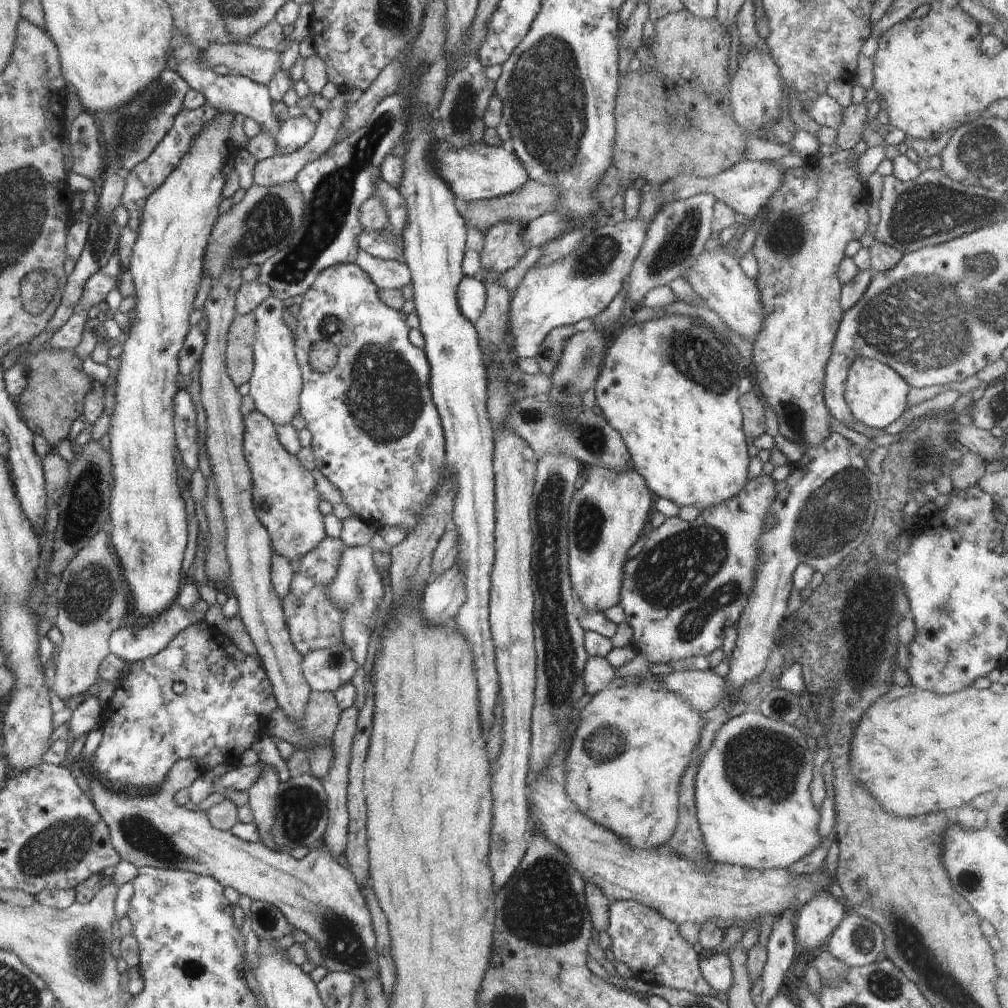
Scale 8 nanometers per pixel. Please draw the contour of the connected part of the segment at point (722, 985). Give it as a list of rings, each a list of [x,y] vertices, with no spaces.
[[[703,951],[699,954],[699,969],[701,970],[704,980],[706,980],[706,982],[708,982],[714,990],[717,990],[718,992],[727,992],[727,990],[731,987],[731,984],[734,982],[730,958],[728,958],[726,953],[712,953],[711,955],[704,955],[704,952],[708,951]]]

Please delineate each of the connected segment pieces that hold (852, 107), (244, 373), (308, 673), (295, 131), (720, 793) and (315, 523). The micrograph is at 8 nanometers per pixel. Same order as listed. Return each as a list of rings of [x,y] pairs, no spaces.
[[[850,103],[843,108],[843,122],[837,128],[837,146],[839,150],[852,151],[854,146],[863,138],[863,124],[868,120],[868,106],[866,104]]]
[[[252,313],[236,315],[227,334],[225,352],[228,376],[238,387],[249,382],[253,373],[256,319]]]
[[[342,641],[325,649],[313,650],[302,661],[302,672],[305,681],[309,684],[312,691],[323,693],[329,692],[333,694],[342,685],[350,683],[356,669],[357,666],[354,662],[352,651]]]
[[[307,116],[290,117],[281,122],[275,145],[278,155],[285,155],[302,148],[314,136],[316,123]]]
[[[754,708],[747,710],[745,713],[728,719],[716,731],[710,748],[703,754],[694,783],[695,807],[697,814],[697,821],[705,842],[707,853],[709,857],[716,863],[726,863],[731,865],[740,865],[751,869],[786,869],[790,865],[798,862],[800,857],[811,853],[818,848],[820,844],[820,836],[818,836],[818,823],[820,815],[810,798],[810,782],[812,782],[812,773],[816,764],[817,754],[810,751],[806,745],[806,738],[802,735],[800,730],[794,725],[786,724],[785,722],[770,720],[762,713],[757,712]]]
[[[255,410],[243,416],[243,425],[243,451],[253,484],[251,499],[254,514],[268,531],[273,552],[285,556],[294,565],[305,554],[314,550],[326,536],[323,523],[324,516],[319,509],[320,495],[316,491],[312,473],[298,461],[296,455],[284,450],[278,440],[275,424],[267,416]]]

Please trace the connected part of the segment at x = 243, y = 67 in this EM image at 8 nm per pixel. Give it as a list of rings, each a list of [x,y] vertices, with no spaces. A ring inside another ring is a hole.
[[[246,42],[228,44],[210,44],[201,50],[203,66],[212,69],[214,66],[226,66],[233,75],[253,80],[266,85],[281,63],[276,50],[264,50],[250,46]]]

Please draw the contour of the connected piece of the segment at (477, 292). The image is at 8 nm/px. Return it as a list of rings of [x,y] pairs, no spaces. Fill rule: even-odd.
[[[466,277],[457,286],[457,303],[460,312],[472,323],[480,318],[487,292],[481,279]]]

